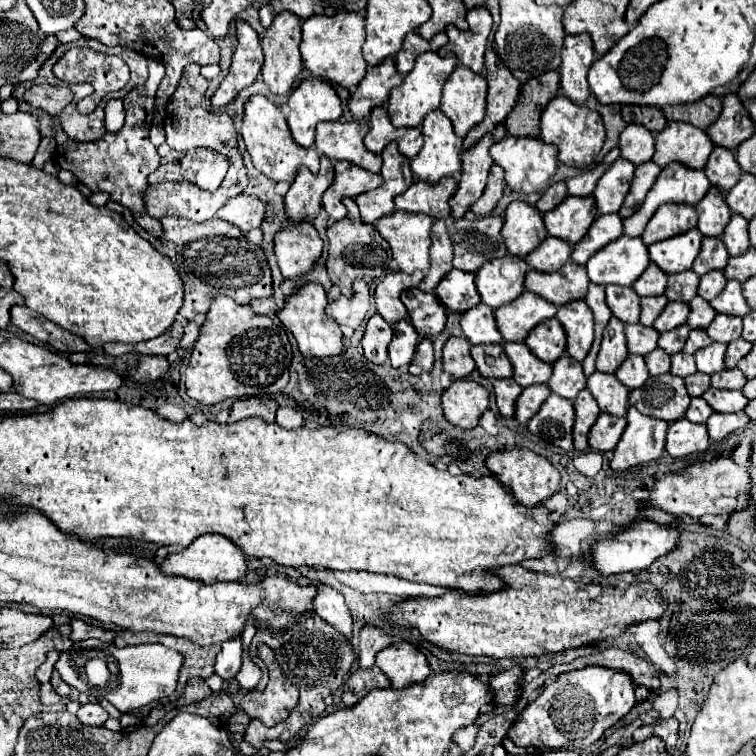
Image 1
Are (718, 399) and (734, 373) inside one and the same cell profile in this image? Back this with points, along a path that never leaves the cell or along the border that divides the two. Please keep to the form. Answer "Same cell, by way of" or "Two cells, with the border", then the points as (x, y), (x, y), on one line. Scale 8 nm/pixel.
Two cells, with the border (711, 387), (717, 389), (742, 391)

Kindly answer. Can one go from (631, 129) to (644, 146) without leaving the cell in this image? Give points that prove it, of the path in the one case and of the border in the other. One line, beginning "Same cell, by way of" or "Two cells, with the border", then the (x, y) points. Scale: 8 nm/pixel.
Same cell, by way of (640, 137)

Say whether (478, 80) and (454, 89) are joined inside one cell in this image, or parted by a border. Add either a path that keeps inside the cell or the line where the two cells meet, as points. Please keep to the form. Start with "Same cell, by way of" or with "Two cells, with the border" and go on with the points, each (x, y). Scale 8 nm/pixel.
Same cell, by way of (462, 88)

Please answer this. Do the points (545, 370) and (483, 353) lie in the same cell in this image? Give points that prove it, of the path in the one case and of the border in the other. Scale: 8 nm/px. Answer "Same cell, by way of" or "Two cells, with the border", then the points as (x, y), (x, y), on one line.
Two cells, with the border (503, 345), (504, 352), (506, 353), (506, 356), (508, 356), (508, 358), (510, 359), (513, 368), (513, 378)

